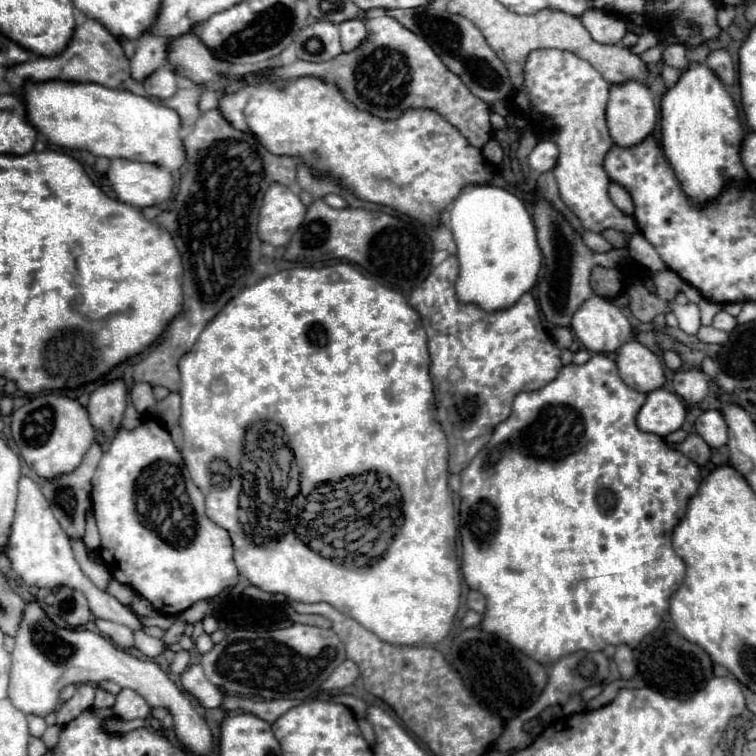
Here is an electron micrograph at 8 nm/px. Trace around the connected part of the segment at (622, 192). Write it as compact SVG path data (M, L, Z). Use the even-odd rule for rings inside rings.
M616 182L610 184L610 198L612 202L626 214L634 214L634 204L632 204L632 198L628 194L628 190Z

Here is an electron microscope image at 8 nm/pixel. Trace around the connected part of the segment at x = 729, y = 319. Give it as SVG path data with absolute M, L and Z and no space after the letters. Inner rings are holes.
M723 309L714 317L712 325L717 329L730 333L736 327L737 322L735 317Z

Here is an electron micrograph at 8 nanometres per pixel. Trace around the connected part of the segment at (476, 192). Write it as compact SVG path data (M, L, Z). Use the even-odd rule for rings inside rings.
M470 186L448 208L448 220L450 220L452 236L458 246L460 274L458 274L456 294L460 302L472 302L488 312L494 312L512 306L514 302L518 302L522 294L532 290L542 266L542 252L536 242L536 228L530 220L530 214L514 194L498 186Z

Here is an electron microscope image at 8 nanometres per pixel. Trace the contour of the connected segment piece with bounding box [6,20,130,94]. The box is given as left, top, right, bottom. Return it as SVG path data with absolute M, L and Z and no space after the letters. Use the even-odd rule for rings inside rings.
M86 20L80 24L74 32L74 38L66 46L66 50L52 58L32 58L26 64L18 64L14 68L8 68L6 80L16 90L16 94L22 94L22 86L26 80L44 82L44 80L68 80L68 82L96 82L108 88L118 88L124 80L130 78L130 60L124 56L120 42L96 20Z

